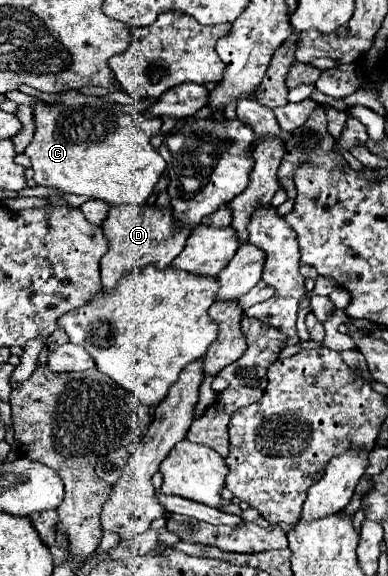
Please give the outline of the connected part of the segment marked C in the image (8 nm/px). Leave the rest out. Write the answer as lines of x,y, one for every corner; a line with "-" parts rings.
76,90
64,92
58,102
52,106
34,106
34,122
36,132
34,140
26,146
24,154
32,160
34,180
38,186
58,188
62,192
84,194
88,198
104,200
108,204
134,204
144,206
146,200
152,196
154,186
158,184
162,170
166,168
164,158
152,144
154,136
162,134
162,120
146,120
140,114
122,112
112,102
98,100
96,96
84,96

